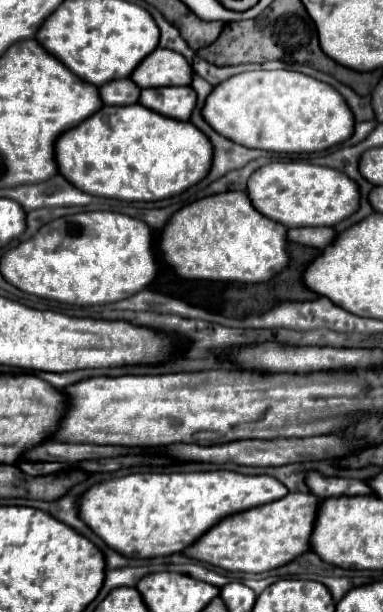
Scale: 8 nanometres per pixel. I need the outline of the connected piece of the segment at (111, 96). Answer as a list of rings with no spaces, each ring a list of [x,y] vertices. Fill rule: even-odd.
[[[115,79],[99,87],[103,105],[133,105],[139,101],[141,89],[131,79]]]

